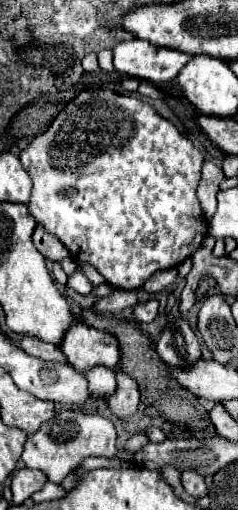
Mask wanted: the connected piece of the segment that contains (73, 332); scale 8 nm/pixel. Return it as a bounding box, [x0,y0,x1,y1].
[61,323,119,369]

